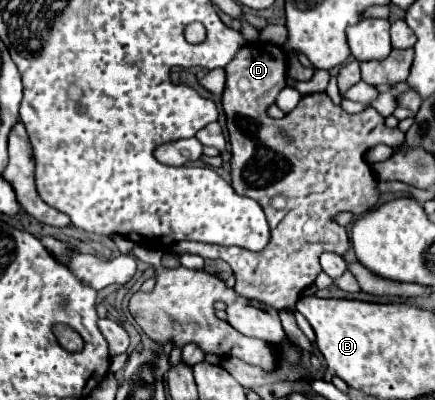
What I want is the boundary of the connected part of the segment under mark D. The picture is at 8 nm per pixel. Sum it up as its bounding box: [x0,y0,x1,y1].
[206,41,404,309]

